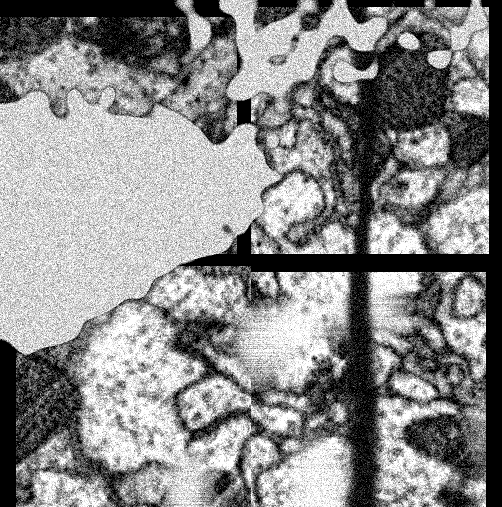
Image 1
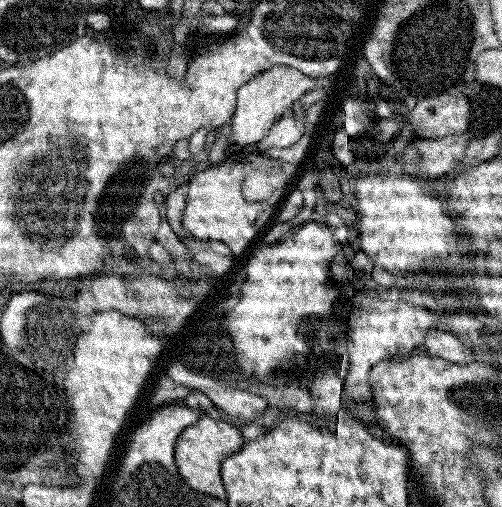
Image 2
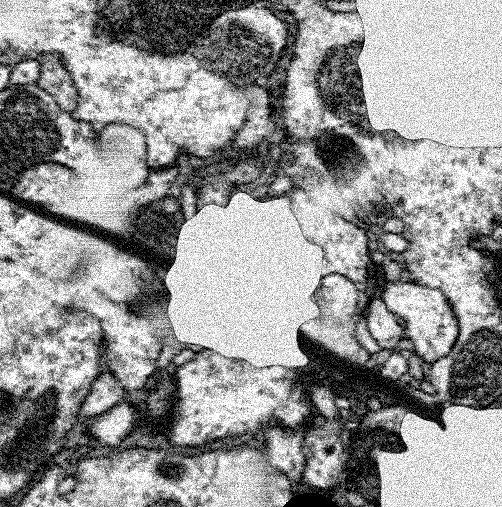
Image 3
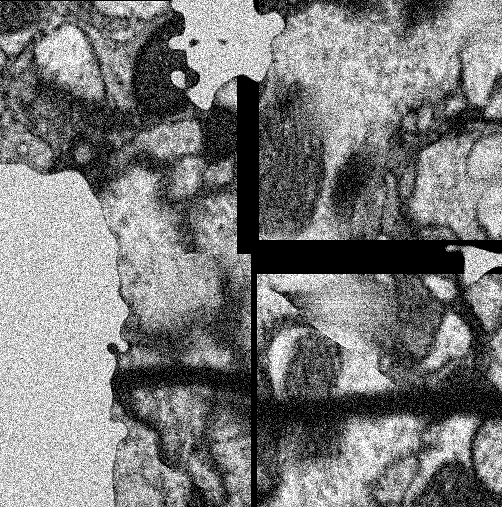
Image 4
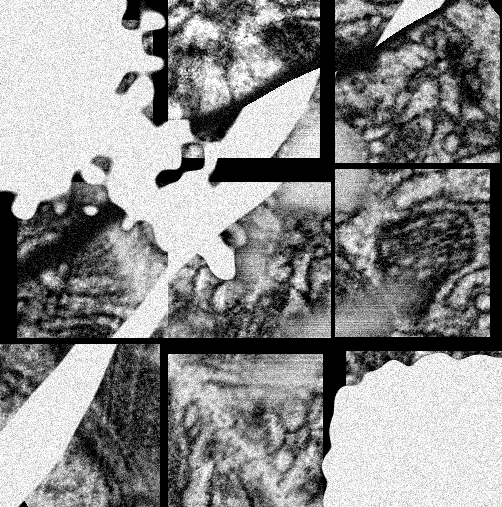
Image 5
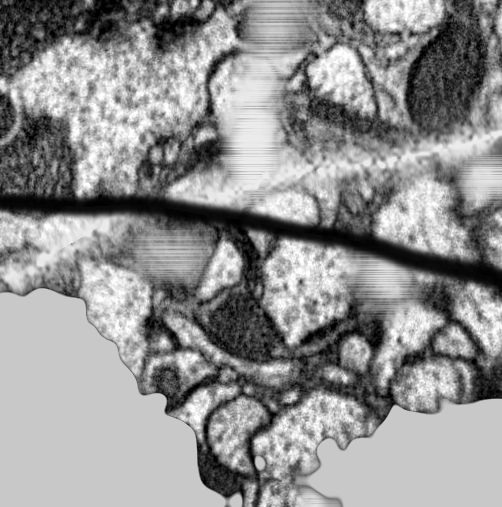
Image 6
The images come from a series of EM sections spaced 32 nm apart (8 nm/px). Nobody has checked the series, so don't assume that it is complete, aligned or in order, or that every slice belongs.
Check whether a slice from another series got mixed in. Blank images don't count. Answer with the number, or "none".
5

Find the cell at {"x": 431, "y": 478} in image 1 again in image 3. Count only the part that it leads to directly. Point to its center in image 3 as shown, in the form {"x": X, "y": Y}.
{"x": 48, "y": 367}

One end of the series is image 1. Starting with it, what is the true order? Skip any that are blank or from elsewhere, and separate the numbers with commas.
1, 2, 3, 4, 6

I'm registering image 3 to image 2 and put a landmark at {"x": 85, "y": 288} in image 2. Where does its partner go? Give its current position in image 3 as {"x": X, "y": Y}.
{"x": 272, "y": 99}

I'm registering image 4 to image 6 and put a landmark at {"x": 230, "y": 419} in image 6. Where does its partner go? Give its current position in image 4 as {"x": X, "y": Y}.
{"x": 495, "y": 435}

